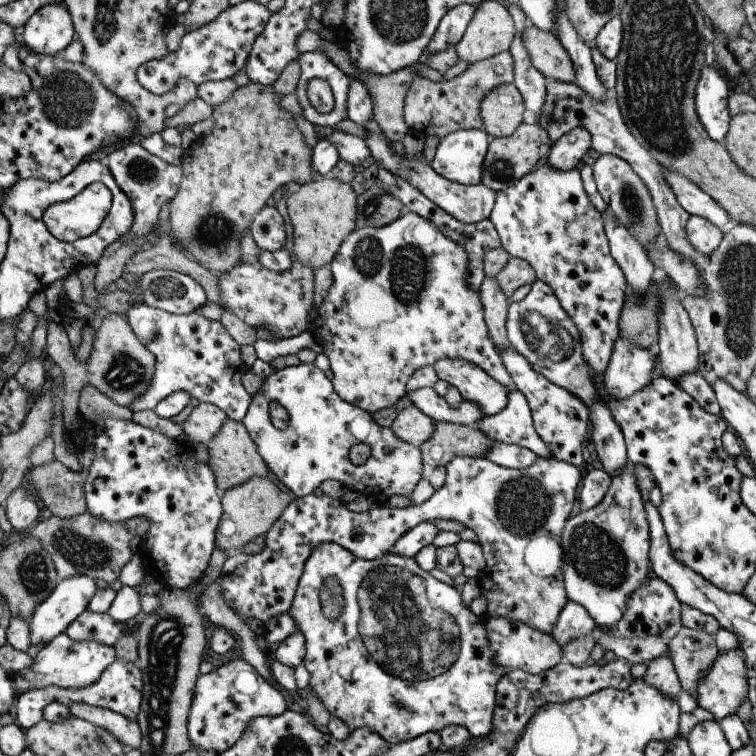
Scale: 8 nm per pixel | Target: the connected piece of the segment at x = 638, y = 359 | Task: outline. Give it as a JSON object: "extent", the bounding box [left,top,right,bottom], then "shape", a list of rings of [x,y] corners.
{"extent":[603,336,658,399],"shape":[[[619,336],[603,374],[605,391],[612,399],[631,397],[652,380],[656,362],[658,355],[655,349],[639,347]]]}

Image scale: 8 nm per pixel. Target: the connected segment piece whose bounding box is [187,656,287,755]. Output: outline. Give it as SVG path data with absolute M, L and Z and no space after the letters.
M243 656L241 659L232 658L214 671L210 671L205 675L200 674L198 677L189 717L187 718L187 733L193 748L198 754L212 750L212 752L219 755L228 750L241 737L253 718L278 716L286 709L286 700L280 690L274 688L272 684L264 679L251 664L243 659Z

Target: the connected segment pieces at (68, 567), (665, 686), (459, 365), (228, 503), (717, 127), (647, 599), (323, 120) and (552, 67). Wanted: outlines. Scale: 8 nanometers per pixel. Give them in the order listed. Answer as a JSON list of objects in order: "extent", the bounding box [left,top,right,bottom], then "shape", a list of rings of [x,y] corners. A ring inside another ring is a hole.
[{"extent":[27,510,133,584],"shape":[[[88,510],[75,517],[61,519],[52,515],[41,522],[36,521],[27,535],[37,538],[46,552],[50,553],[60,580],[86,575],[93,579],[106,580],[110,584],[118,579],[122,568],[130,562],[133,555],[130,549],[133,536],[125,521],[103,521],[92,516]]]},{"extent":[642,654,682,699],"shape":[[[669,654],[650,661],[642,679],[666,697],[676,699],[677,694],[682,691],[681,682]]]},{"extent":[433,359,508,415],"shape":[[[440,359],[433,365],[438,378],[458,389],[464,401],[474,403],[484,415],[497,415],[507,407],[508,389],[471,362]]]},{"extent":[215,476,298,552],"shape":[[[261,476],[252,477],[249,481],[221,493],[223,511],[216,531],[215,545],[224,552],[228,552],[230,548],[241,548],[254,538],[268,534],[270,527],[278,521],[286,507],[298,498],[292,492],[282,490],[282,486],[270,478]]]},{"extent":[695,66,732,143],"shape":[[[705,66],[695,90],[695,107],[699,119],[710,138],[719,143],[728,134],[732,118],[727,81],[712,66]]]},{"extent":[607,575,683,644],"shape":[[[651,575],[629,596],[621,620],[607,633],[614,637],[629,639],[633,636],[644,638],[648,635],[654,635],[662,638],[668,644],[683,626],[681,621],[682,607],[683,603],[678,600],[672,587],[662,579]]]},{"extent":[295,49,351,126],"shape":[[[324,49],[306,51],[299,54],[301,68],[295,95],[302,107],[303,116],[318,126],[336,126],[347,116],[347,98],[351,78],[325,53]],[[322,79],[331,86],[335,105],[329,114],[320,114],[310,104],[307,97],[308,81]]]},{"extent":[523,25,575,82],"shape":[[[532,25],[525,29],[523,41],[532,64],[547,80],[575,82],[574,63],[552,31],[543,31]]]}]

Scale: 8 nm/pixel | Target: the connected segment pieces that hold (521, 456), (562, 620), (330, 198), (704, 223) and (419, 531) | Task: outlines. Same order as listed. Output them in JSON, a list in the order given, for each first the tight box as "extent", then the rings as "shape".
[{"extent":[483,441,538,469],"shape":[[[498,441],[483,457],[507,469],[525,469],[532,466],[538,456],[527,448]]]},{"extent":[551,600,597,648],"shape":[[[569,600],[562,608],[557,623],[551,632],[554,640],[563,648],[565,644],[575,638],[591,634],[597,626],[595,620],[584,605],[576,601]]]},{"extent":[287,175,357,270],"shape":[[[330,175],[318,177],[293,191],[287,207],[294,229],[296,261],[313,270],[330,264],[344,239],[357,228],[356,203],[357,196],[350,183],[340,182]]]},{"extent":[687,215,725,254],"shape":[[[690,215],[687,222],[687,237],[691,245],[702,254],[713,253],[720,246],[725,234],[710,220],[700,215]]]},{"extent":[391,522,440,559],"shape":[[[433,522],[417,524],[396,541],[391,552],[413,559],[425,546],[433,544],[438,531],[440,530]]]}]

